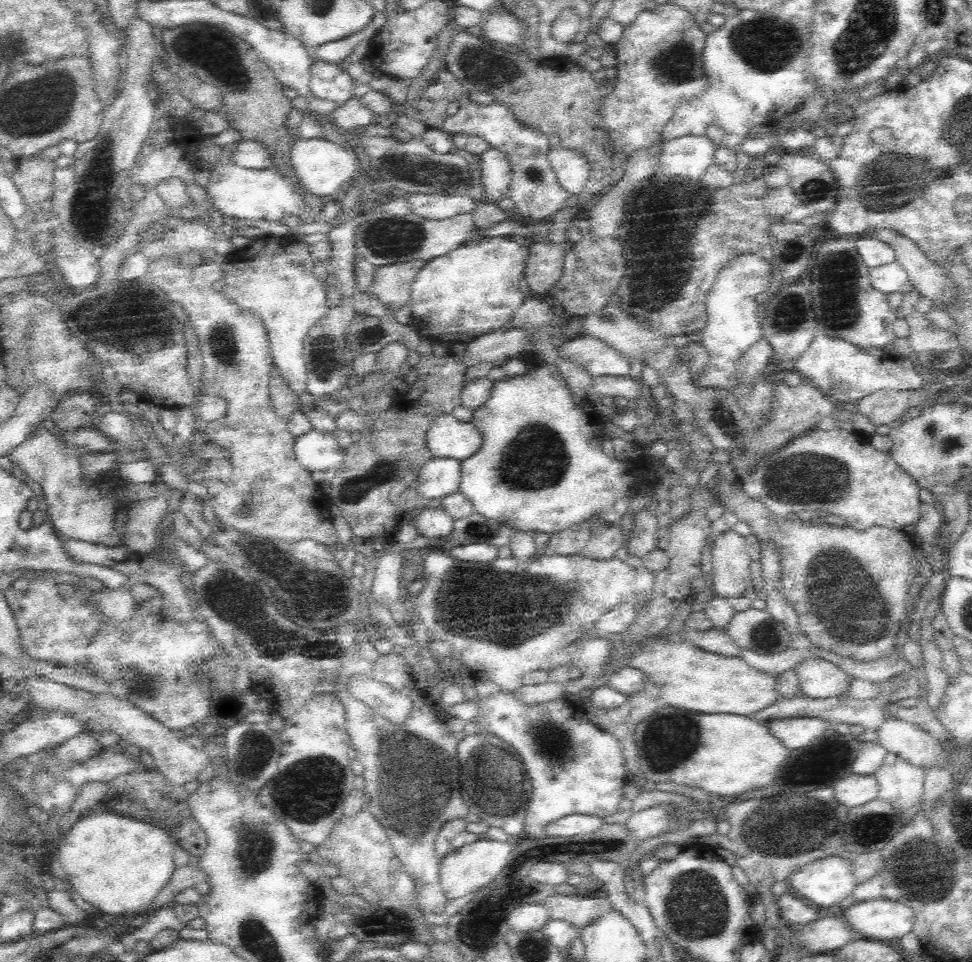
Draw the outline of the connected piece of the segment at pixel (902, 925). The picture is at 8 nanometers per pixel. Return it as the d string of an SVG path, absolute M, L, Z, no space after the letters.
M888 898L856 902L840 916L854 932L872 940L902 940L908 932L912 932L914 926L912 910Z

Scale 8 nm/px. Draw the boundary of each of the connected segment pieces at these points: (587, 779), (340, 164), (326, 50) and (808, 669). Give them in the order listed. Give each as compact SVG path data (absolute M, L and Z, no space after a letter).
M500 692L488 700L478 696L474 702L464 700L444 708L452 722L476 720L482 730L508 742L524 762L534 788L524 820L524 834L530 838L546 836L544 828L564 816L614 816L624 798L622 788L630 782L626 758L616 736L610 736L588 722L584 710L578 706L570 716L568 704L570 700L556 700L544 708L526 706L512 698L512 694Z
M324 138L296 140L296 144L292 144L292 148L290 148L290 162L292 162L294 174L298 176L298 184L316 198L340 194L340 186L344 182L354 180L354 176L360 172L360 166L358 166L360 158L354 152L342 148L338 142L334 144Z
M376 12L372 22L362 30L362 32L356 32L356 34L350 34L346 38L340 38L340 40L334 40L334 42L326 42L324 46L320 46L312 60L314 62L326 62L326 64L334 64L334 66L340 66L342 60L346 60L350 54L354 54L354 48L360 46L362 42L370 42L384 26L388 24L388 16L386 12Z
M804 656L804 660L800 660L792 670L798 676L802 696L824 700L850 690L848 674L824 658Z

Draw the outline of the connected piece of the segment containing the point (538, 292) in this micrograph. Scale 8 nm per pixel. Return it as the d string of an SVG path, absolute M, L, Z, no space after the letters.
M534 242L528 250L530 252L528 252L526 270L524 270L526 282L530 284L534 296L548 298L554 284L562 280L564 276L568 246L550 244L550 242Z

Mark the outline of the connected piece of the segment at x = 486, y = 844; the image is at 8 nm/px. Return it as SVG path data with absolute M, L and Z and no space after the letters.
M476 840L472 844L466 844L462 848L454 848L440 860L440 886L448 900L466 896L470 892L476 892L478 888L486 886L490 880L494 880L504 866L508 864L508 856L512 852L514 844L498 842L498 840Z

